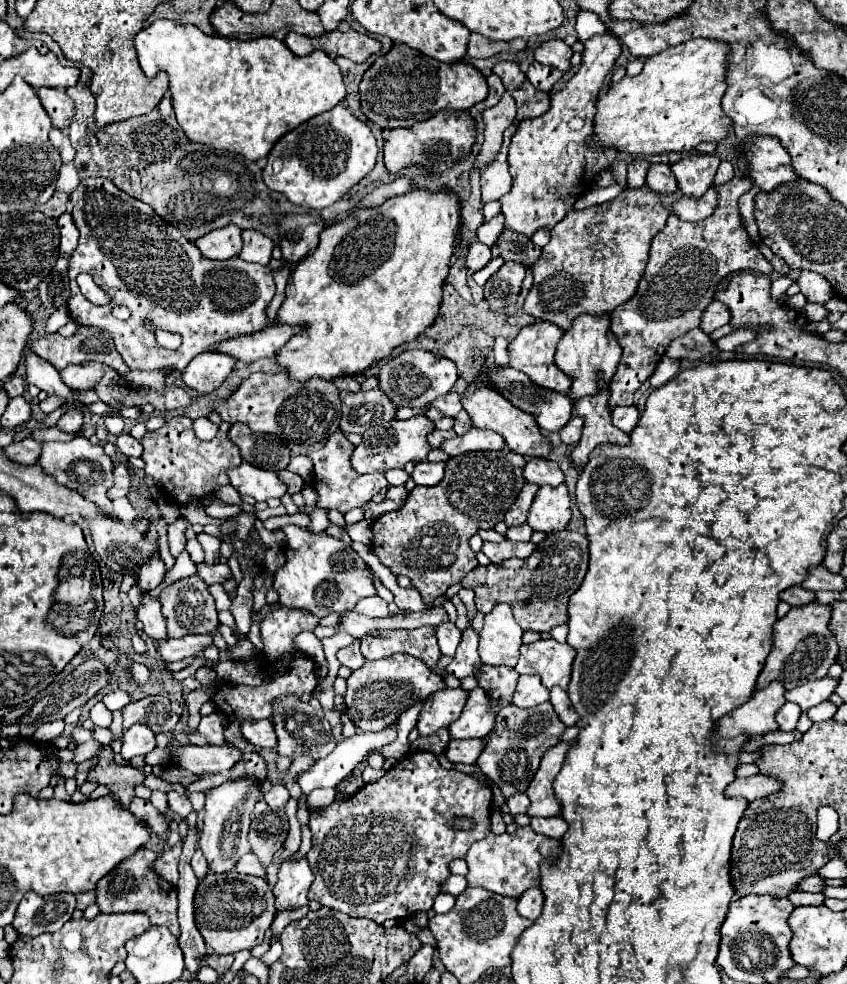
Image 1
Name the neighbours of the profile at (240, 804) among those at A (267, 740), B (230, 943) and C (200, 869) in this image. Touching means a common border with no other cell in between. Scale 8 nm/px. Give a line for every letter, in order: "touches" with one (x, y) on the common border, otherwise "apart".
A: apart
B: touches (222, 873)
C: touches (204, 857)

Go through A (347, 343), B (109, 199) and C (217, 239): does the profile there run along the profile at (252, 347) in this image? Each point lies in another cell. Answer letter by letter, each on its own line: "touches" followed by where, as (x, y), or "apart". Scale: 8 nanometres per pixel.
A: touches (290, 337)
B: touches (240, 335)
C: apart

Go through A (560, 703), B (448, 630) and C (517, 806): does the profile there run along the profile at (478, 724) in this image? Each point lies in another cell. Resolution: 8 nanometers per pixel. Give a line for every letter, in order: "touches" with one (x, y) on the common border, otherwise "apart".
A: apart
B: apart
C: apart

